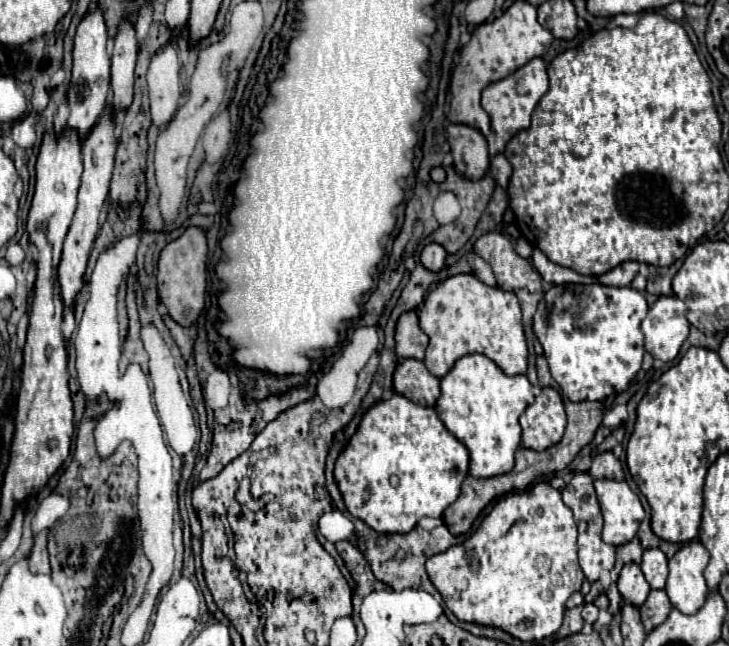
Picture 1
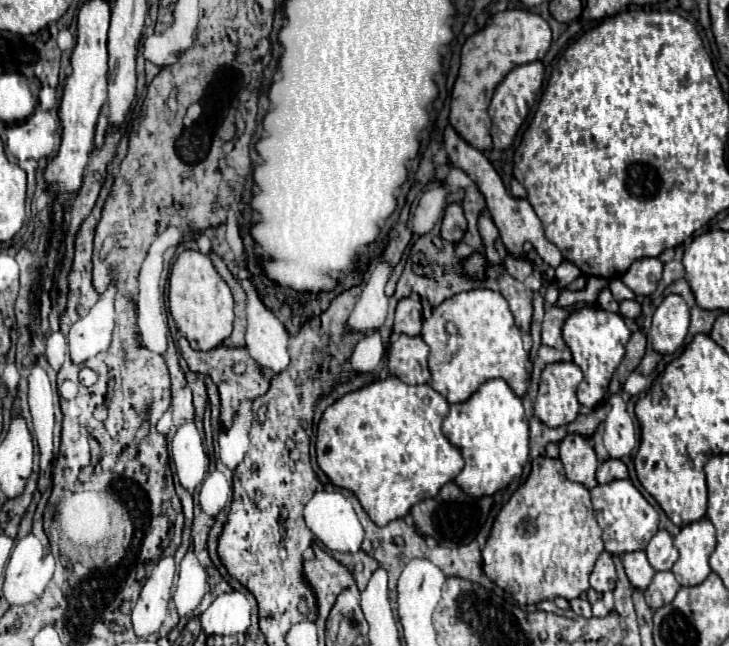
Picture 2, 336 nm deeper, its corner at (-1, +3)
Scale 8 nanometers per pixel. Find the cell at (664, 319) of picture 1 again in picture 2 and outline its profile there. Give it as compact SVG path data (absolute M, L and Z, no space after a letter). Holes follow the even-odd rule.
M668 294L662 304L656 308L652 318L652 344L660 354L674 354L688 334L690 326L690 310L682 296Z

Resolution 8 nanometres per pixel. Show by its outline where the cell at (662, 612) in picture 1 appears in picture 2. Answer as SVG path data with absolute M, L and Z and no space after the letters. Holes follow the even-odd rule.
M656 572L656 576L652 578L650 586L644 590L646 596L646 604L654 610L670 604L678 592L680 584L676 582L672 572Z

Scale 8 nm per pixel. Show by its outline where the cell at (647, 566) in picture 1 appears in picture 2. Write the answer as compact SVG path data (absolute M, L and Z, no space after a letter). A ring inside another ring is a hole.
M660 530L646 546L646 558L654 570L670 570L678 560L678 550L672 544L672 536L666 530Z

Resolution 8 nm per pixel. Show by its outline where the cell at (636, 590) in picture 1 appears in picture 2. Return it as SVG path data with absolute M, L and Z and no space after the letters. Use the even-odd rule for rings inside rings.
M630 552L622 558L622 562L624 562L624 570L626 570L626 576L632 582L632 586L638 590L646 590L650 580L656 574L656 570L648 564L646 554L644 552Z

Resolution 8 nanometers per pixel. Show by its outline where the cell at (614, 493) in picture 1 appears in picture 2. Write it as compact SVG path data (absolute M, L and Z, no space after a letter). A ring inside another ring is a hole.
M612 480L596 486L592 492L594 516L602 528L604 548L610 554L628 554L644 550L650 538L658 532L658 512L646 502L646 498L634 488L630 480Z

